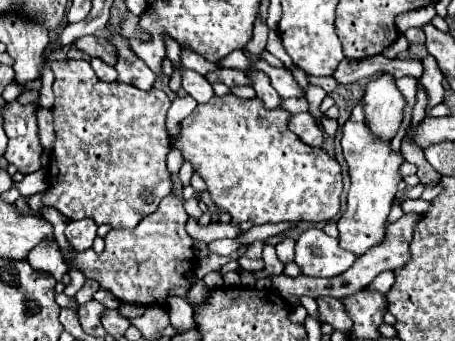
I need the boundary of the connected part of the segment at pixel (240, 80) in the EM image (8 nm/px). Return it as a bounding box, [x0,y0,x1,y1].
[206,69,252,87]

